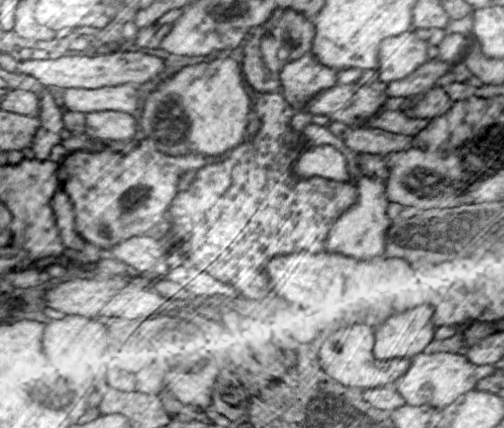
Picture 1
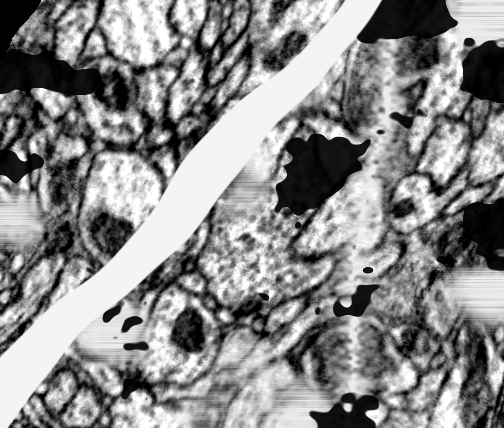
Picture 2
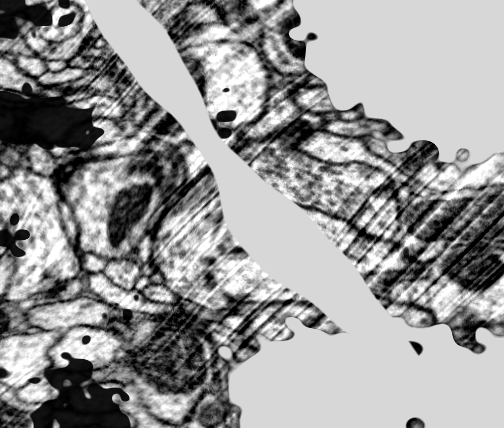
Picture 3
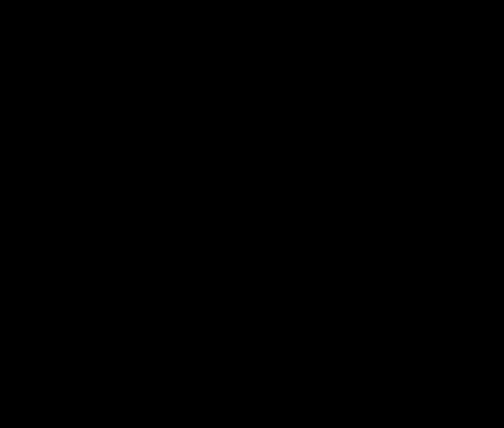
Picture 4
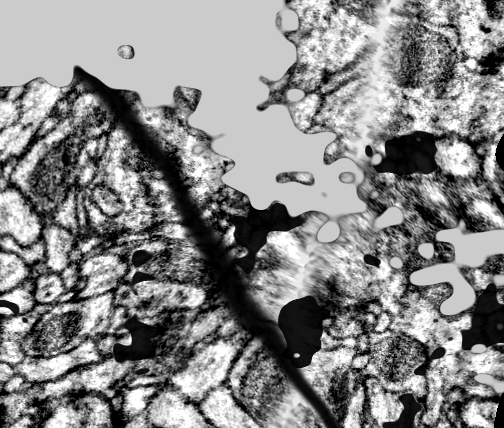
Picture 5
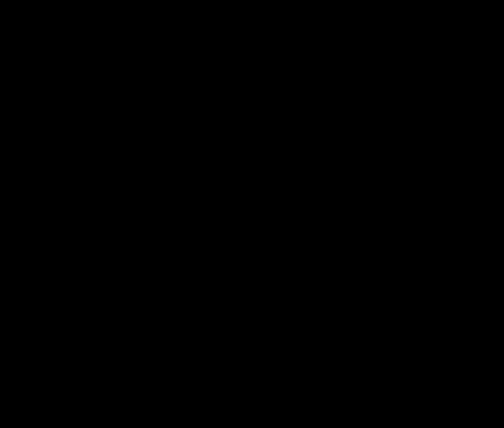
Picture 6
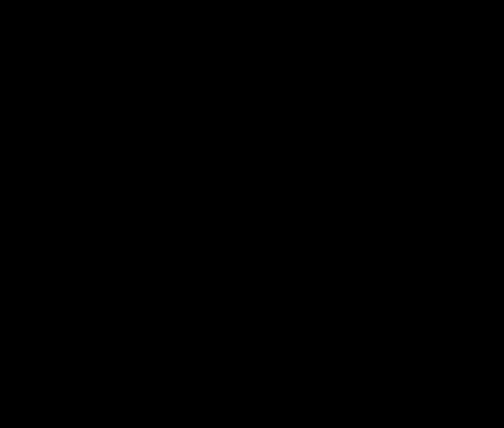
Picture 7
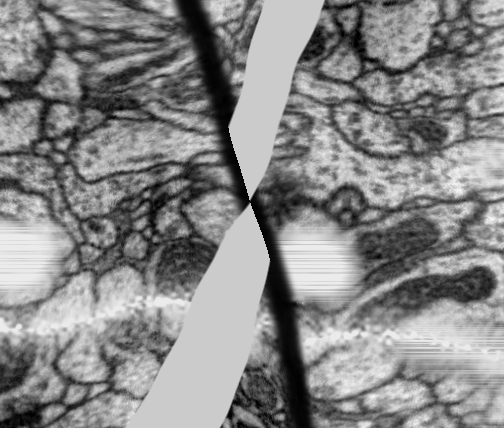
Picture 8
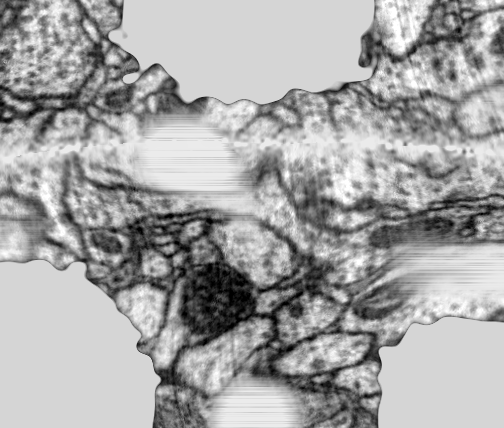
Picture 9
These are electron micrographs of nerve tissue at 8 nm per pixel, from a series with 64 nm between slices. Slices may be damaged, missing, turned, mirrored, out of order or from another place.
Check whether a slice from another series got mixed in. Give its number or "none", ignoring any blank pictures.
5

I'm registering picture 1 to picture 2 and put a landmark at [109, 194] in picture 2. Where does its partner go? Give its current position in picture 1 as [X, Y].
[205, 90]

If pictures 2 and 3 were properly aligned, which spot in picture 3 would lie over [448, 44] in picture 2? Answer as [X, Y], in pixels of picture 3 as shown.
[495, 285]

